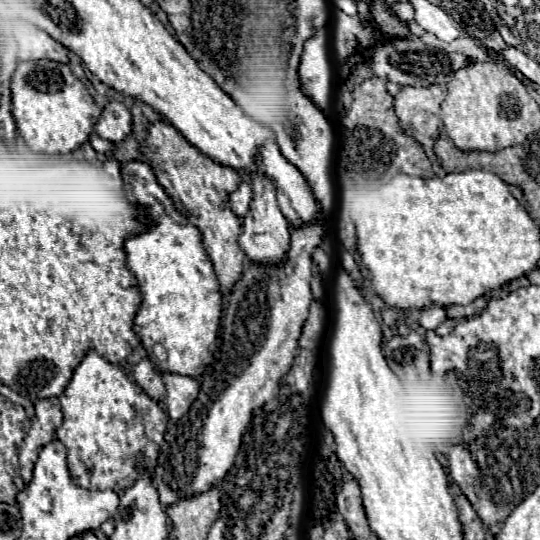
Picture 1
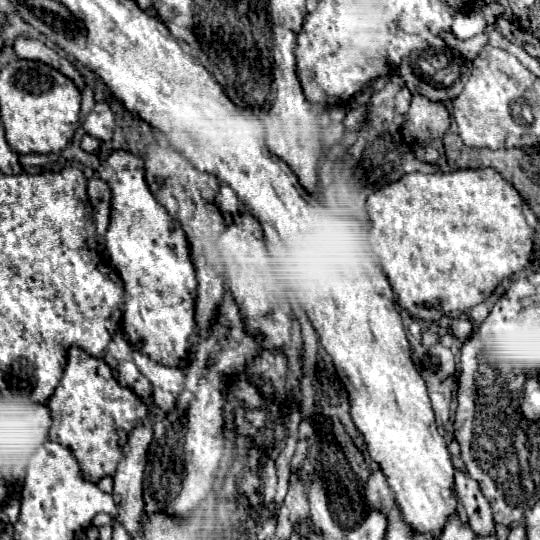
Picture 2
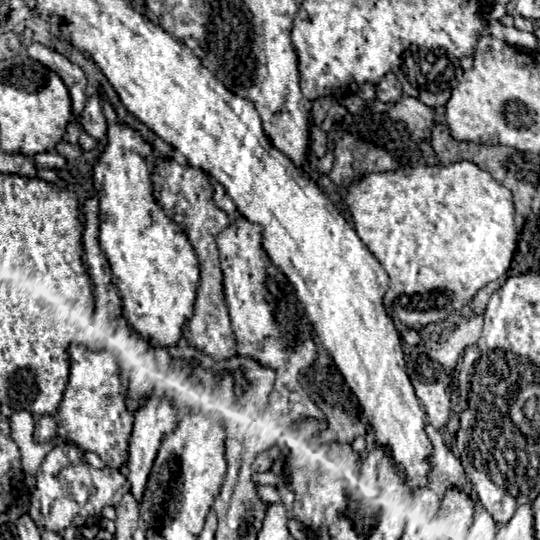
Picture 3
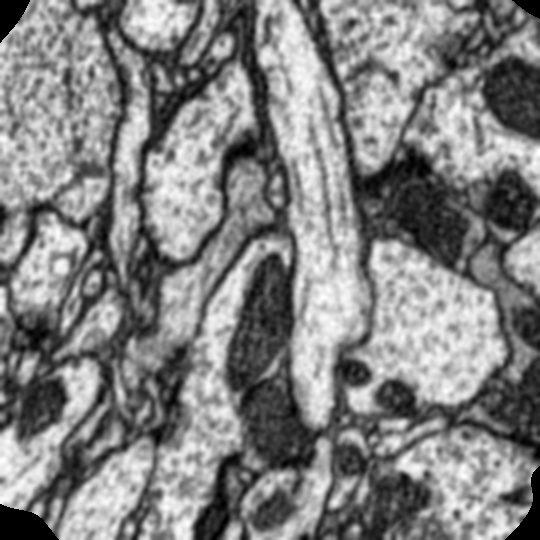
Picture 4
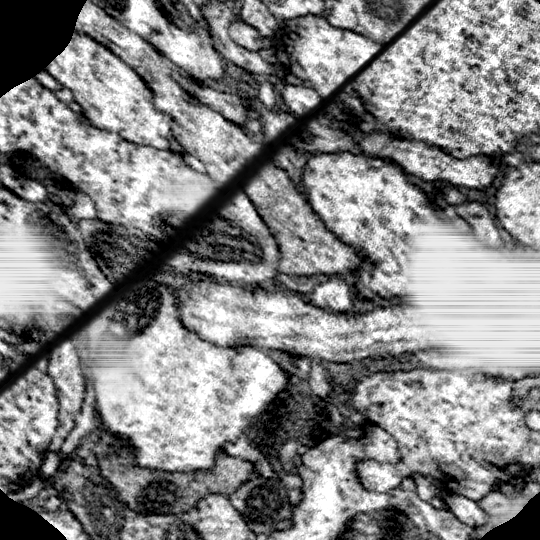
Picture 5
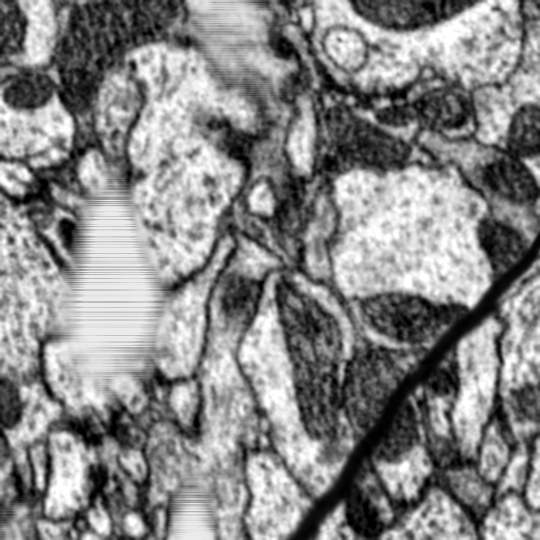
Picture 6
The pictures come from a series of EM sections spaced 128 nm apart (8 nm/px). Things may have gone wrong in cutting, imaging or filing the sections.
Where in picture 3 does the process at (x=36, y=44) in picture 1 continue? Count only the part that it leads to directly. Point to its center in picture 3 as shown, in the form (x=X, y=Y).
(x=73, y=76)

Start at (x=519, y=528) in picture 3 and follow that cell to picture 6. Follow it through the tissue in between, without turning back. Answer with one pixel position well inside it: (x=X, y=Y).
(x=539, y=493)

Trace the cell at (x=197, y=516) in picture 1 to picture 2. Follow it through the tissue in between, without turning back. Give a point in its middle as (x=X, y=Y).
(x=169, y=539)

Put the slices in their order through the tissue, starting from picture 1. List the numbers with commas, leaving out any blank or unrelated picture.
1, 2, 3, 4, 5, 6

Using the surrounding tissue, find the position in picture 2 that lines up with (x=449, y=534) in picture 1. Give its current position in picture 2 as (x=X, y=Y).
(x=464, y=534)

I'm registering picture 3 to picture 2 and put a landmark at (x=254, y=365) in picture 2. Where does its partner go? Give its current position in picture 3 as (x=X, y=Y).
(x=247, y=362)

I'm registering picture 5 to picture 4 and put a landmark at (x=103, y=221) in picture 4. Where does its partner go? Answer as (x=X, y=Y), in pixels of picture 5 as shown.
(x=343, y=106)

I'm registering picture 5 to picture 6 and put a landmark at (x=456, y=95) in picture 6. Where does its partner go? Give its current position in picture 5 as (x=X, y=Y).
(x=263, y=517)

